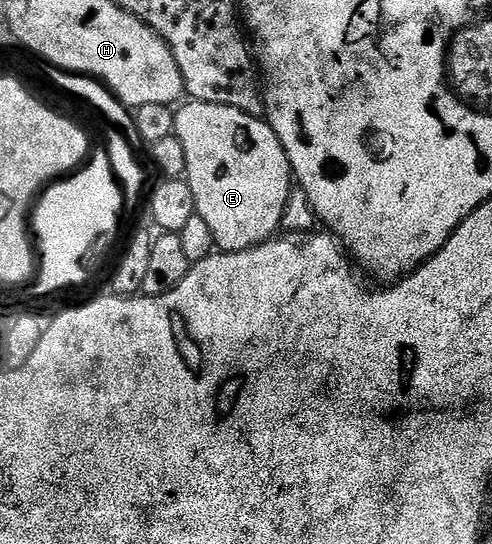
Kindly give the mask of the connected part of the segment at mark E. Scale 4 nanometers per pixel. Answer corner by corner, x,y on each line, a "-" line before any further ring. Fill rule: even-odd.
188,100
185,101
179,109
175,111
176,128
174,133
177,140
182,144
182,148
186,148
186,164
188,165
186,181
190,184
190,192
194,192
196,214
202,216
202,220
206,220
206,224
209,225
210,232
214,232
217,251
226,254
236,254
239,250
249,250
250,248
261,246
264,242
269,241
269,239
280,230
280,221
284,215
284,209
294,189
292,165
288,159
287,152
282,148
282,144
278,140
276,133
272,130
272,127
268,125
263,117
255,114
247,114
238,108
230,108
229,106
219,106
218,104
206,104
205,102
193,102

